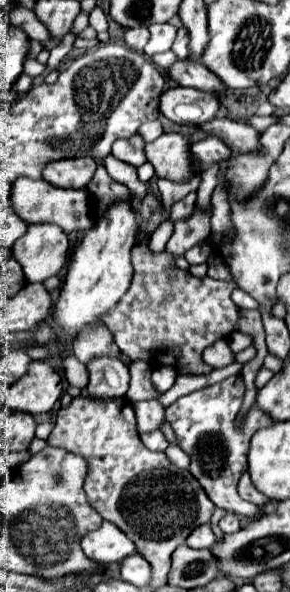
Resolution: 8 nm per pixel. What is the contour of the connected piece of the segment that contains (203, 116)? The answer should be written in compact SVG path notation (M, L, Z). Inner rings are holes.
M171 87L161 95L159 111L179 125L203 125L219 111L219 95L191 87Z

